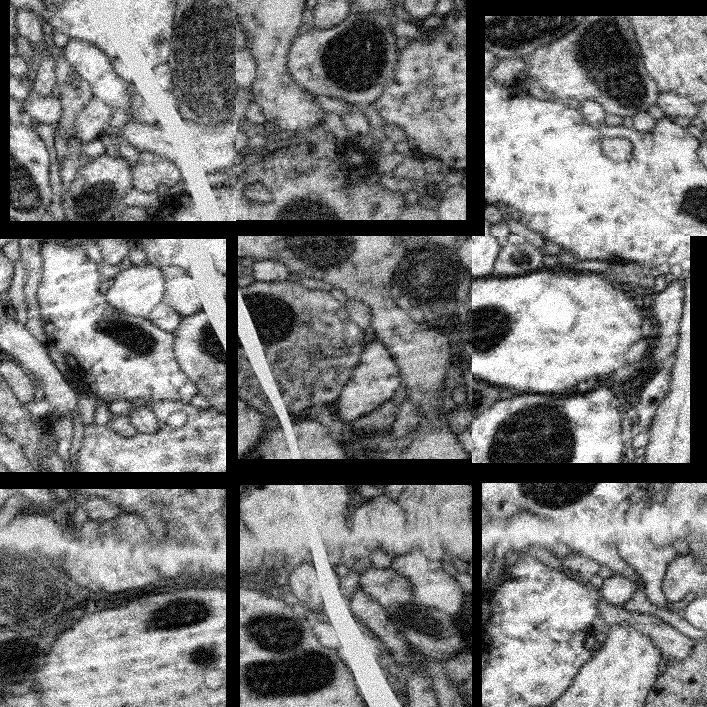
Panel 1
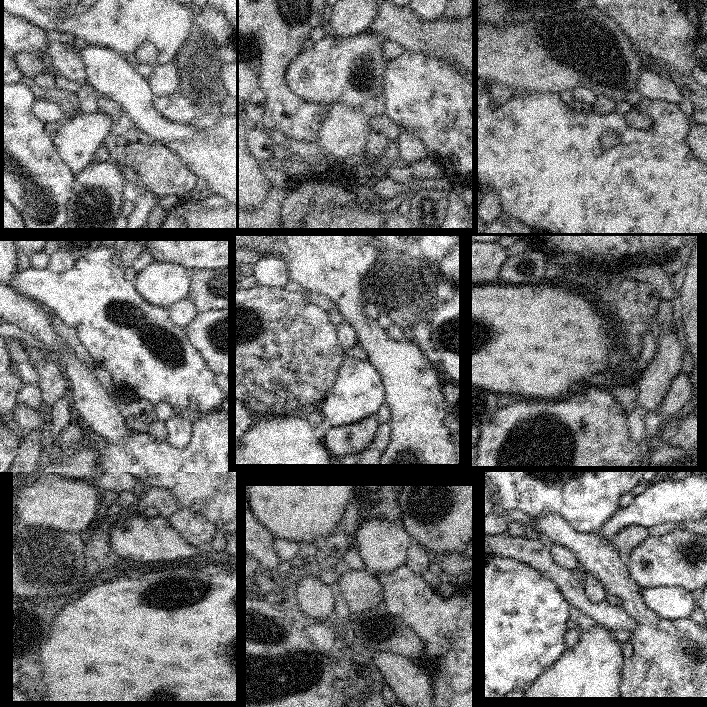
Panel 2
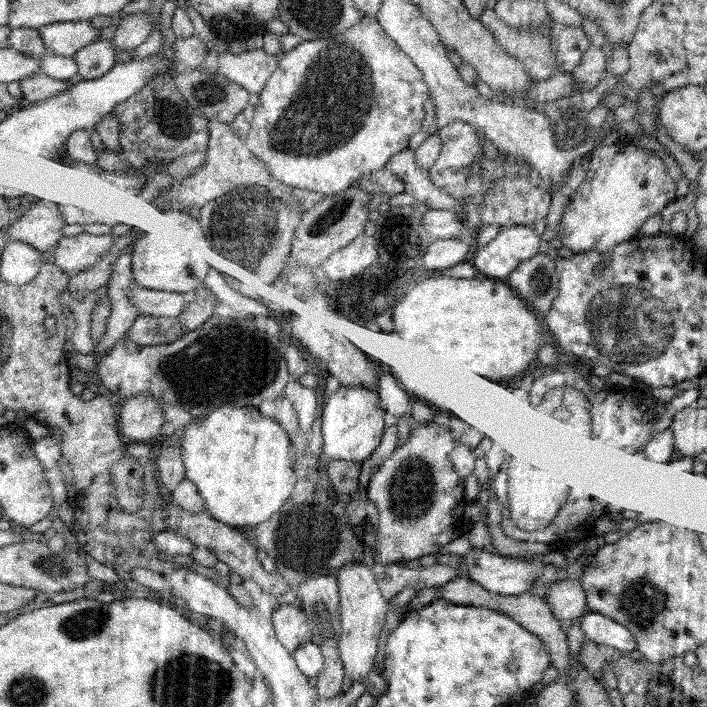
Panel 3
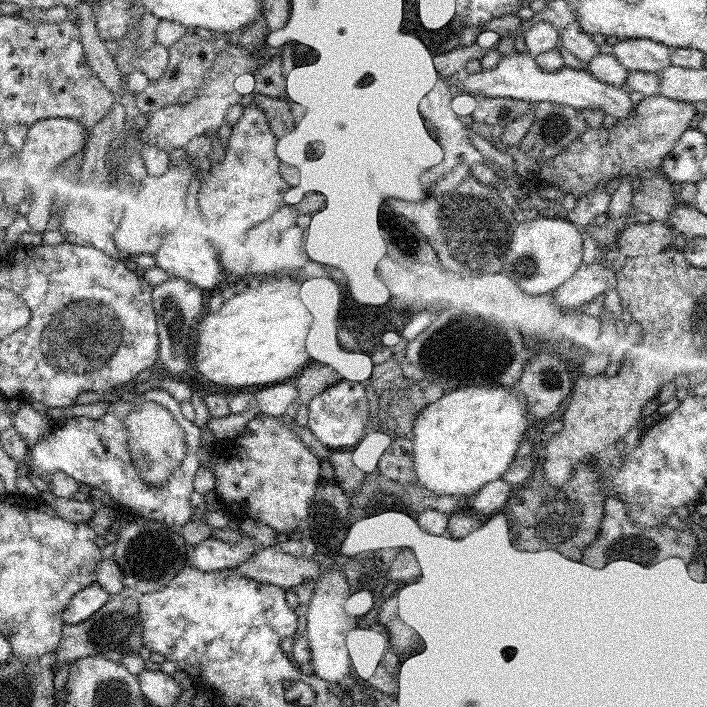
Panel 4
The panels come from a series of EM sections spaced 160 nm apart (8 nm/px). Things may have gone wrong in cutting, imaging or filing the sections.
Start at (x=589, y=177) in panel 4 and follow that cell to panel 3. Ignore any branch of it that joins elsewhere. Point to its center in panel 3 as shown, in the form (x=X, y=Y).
(x=37, y=87)

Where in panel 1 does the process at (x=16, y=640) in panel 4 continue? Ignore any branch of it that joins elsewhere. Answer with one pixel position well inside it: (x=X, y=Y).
(x=686, y=574)

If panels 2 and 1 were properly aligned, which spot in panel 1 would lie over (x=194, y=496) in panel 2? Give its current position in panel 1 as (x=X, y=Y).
(x=150, y=525)

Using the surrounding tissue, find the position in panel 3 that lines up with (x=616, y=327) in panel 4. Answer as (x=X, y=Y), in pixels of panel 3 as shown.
(x=89, y=338)

